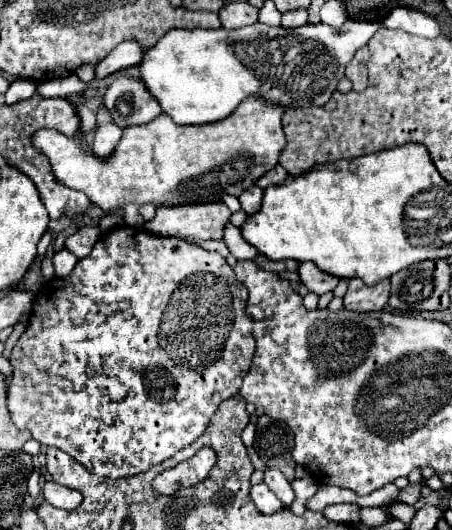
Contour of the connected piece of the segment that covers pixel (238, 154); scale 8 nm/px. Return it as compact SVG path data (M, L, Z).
M248 96L248 100L244 100L244 104L240 104L240 108L236 108L236 112L232 112L232 116L228 116L228 118L224 118L224 120L218 120L216 124L178 126L178 124L174 124L174 122L170 120L168 114L160 114L158 118L154 118L154 120L148 122L148 124L128 126L128 128L124 130L124 136L122 136L118 148L114 150L114 154L112 154L108 160L100 160L100 158L96 158L92 152L84 152L76 140L72 140L72 138L68 138L68 136L64 136L64 134L60 134L60 132L56 132L56 130L38 130L32 140L34 140L34 146L48 156L56 178L58 178L62 184L66 184L68 188L86 192L86 196L88 196L94 204L98 204L104 212L112 212L112 210L118 210L118 208L126 208L128 204L130 204L132 208L140 208L142 204L148 204L148 202L152 202L152 204L156 204L156 206L158 206L158 204L186 204L186 202L216 202L216 200L222 200L224 194L240 196L246 188L250 188L250 186L256 182L256 178L264 176L268 170L272 170L272 168L278 164L278 156L280 156L280 152L284 150L284 146L286 146L286 136L284 136L284 132L282 132L282 114L284 114L284 106L282 106L282 104L270 104L268 100L260 100L260 96Z

